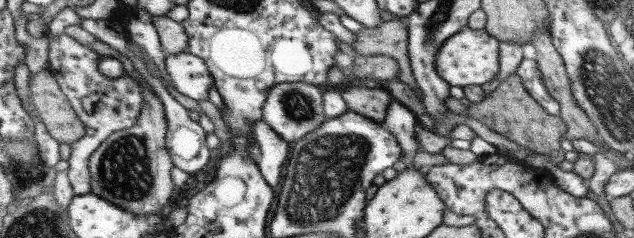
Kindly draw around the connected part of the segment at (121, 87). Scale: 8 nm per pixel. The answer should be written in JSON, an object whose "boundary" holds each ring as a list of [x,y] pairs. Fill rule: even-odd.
{"boundary":[[[65,33],[59,36],[50,34],[45,36],[48,37],[48,46],[50,46],[48,48],[49,70],[57,76],[61,89],[65,91],[87,129],[84,138],[71,144],[72,155],[68,160],[68,176],[70,176],[74,194],[92,193],[92,173],[89,167],[92,154],[114,132],[127,130],[137,124],[142,114],[142,105],[144,105],[144,92],[136,80],[128,74],[120,78],[108,78],[106,74],[102,74],[98,63],[104,56],[97,54],[90,47],[80,44]],[[92,96],[98,96],[98,101],[88,104],[86,100]]]}

